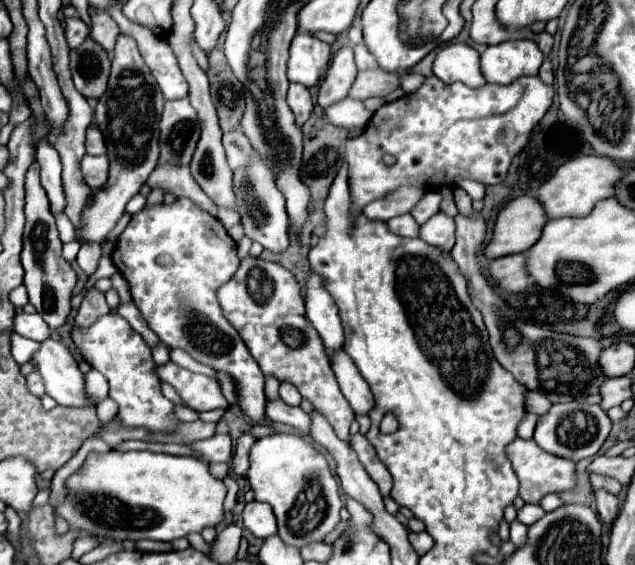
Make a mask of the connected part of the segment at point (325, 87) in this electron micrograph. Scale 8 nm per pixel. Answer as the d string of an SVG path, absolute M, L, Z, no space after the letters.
M344 46L336 52L336 56L330 62L326 78L320 82L318 92L318 104L320 108L328 108L348 96L348 90L356 78L356 64L354 64L354 52L352 48Z

